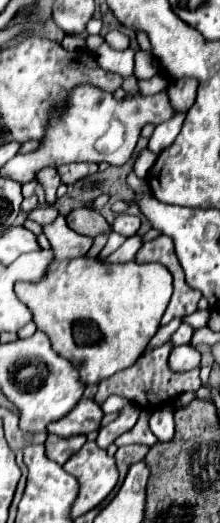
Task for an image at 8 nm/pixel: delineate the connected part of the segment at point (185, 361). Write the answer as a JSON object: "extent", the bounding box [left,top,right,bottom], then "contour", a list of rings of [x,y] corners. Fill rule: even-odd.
{"extent":[171,346,201,372],"contour":[[[175,346],[171,352],[171,368],[175,372],[186,372],[200,366],[201,355],[196,348],[187,346]]]}

